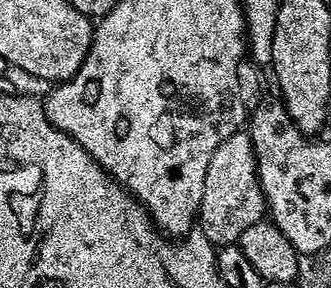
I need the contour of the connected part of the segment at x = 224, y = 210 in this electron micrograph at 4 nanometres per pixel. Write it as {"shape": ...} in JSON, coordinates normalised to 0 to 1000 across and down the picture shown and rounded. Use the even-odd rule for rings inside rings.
{"shape":[[[719,458],[686,472],[625,569],[625,625],[613,639],[613,694],[601,747],[601,795],[644,840],[647,858],[725,844],[734,806],[758,778],[804,753],[801,670],[776,608],[776,559],[749,462]]]}

